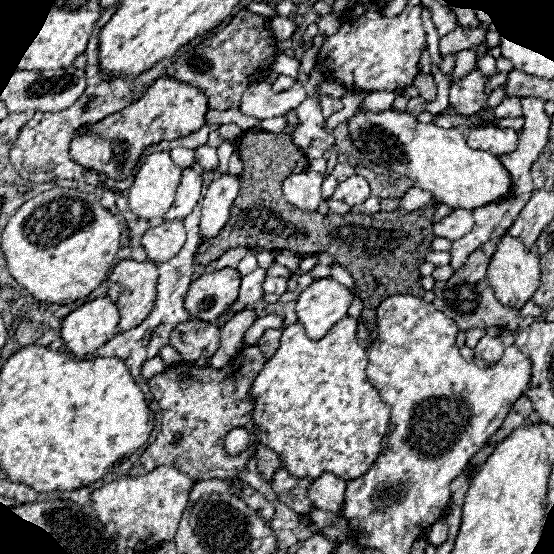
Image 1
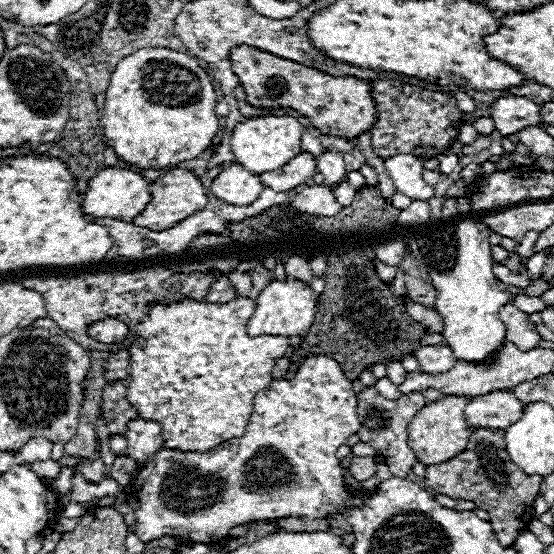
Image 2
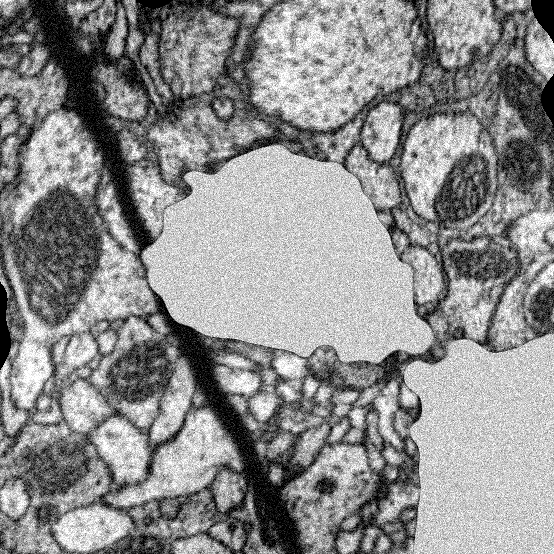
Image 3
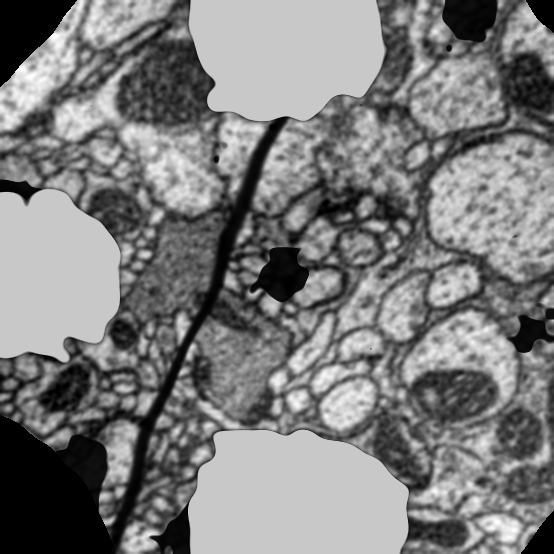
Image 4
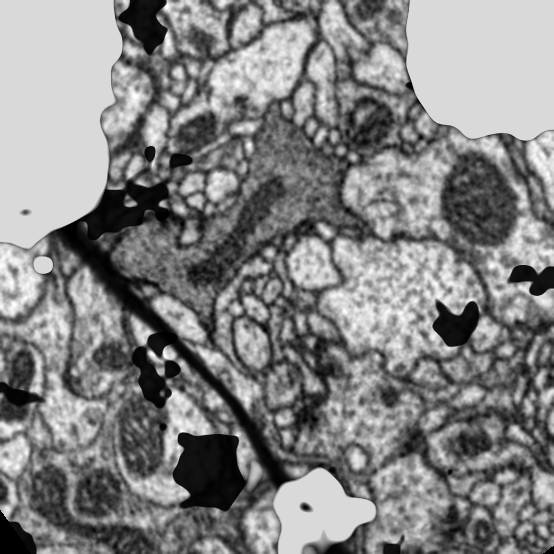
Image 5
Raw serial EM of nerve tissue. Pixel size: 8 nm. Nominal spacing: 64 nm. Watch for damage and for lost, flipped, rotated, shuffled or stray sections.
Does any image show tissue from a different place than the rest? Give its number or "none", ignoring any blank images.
none

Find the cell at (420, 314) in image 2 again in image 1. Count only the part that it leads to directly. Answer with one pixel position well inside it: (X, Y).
(415, 199)

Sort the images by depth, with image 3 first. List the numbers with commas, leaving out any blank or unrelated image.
3, 4, 5, 1, 2

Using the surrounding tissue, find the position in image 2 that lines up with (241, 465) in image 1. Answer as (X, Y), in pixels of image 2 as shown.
(98, 349)

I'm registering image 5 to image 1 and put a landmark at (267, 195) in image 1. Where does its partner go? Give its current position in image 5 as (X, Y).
(180, 266)

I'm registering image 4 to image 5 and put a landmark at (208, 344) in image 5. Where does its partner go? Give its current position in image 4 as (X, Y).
(329, 329)

